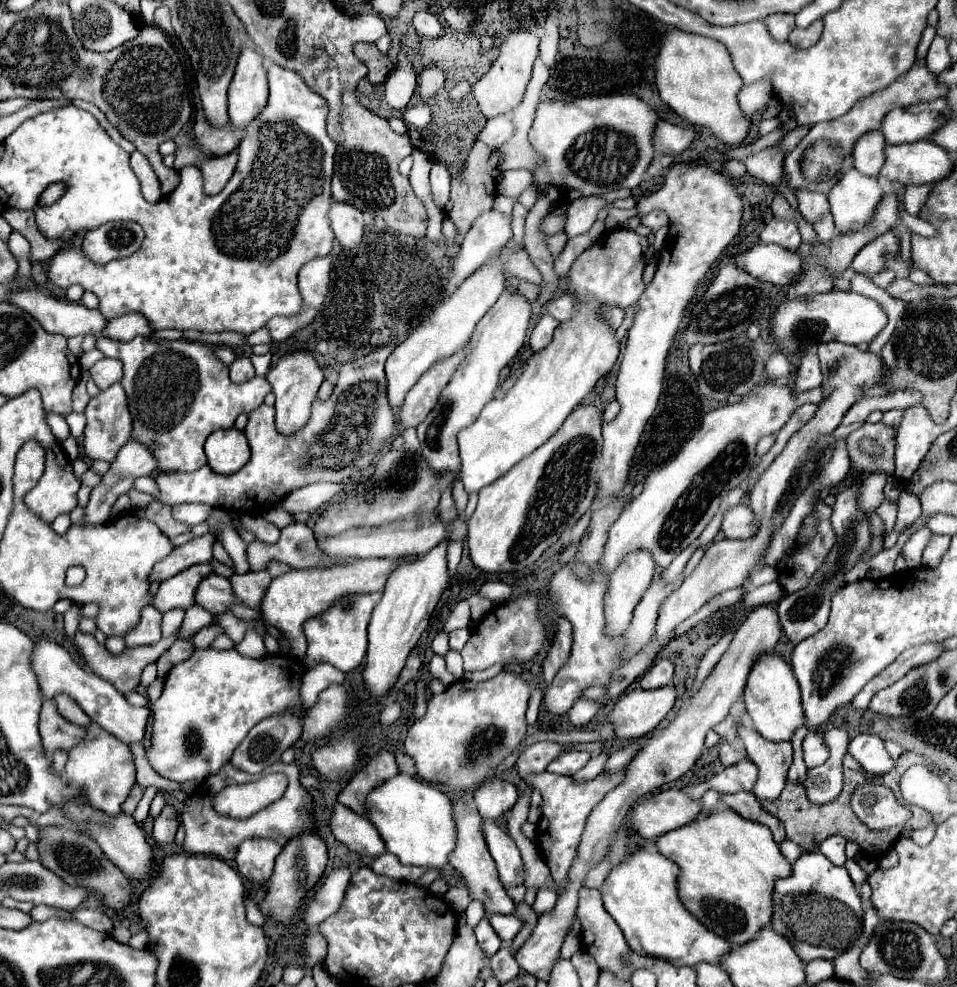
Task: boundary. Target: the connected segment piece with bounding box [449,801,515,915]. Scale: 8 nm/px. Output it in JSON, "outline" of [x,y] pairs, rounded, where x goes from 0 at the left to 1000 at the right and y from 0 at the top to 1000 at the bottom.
{"outline":[[[473,812],[475,816],[475,834],[478,834],[478,860],[469,868],[471,878],[482,887],[486,893],[490,907],[494,913],[503,913],[509,925],[524,925],[524,927],[534,927],[538,921],[536,911],[528,905],[517,874],[507,858],[507,848],[503,846],[503,828],[501,824],[492,822],[484,812]]]}

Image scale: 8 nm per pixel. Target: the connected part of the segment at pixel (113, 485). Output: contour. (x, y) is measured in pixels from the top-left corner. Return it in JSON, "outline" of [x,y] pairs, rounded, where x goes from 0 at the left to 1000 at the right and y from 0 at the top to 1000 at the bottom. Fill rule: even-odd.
{"outline":[[[133,447],[133,449],[126,453],[126,457],[122,459],[122,463],[120,463],[120,467],[116,469],[114,477],[108,481],[106,489],[95,497],[95,508],[93,508],[93,512],[89,514],[91,520],[89,520],[89,526],[87,526],[85,530],[93,530],[93,532],[106,532],[106,530],[110,530],[110,528],[114,526],[116,514],[118,514],[118,510],[122,508],[122,504],[129,502],[129,499],[133,499],[133,497],[139,493],[139,487],[141,487],[143,483],[154,483],[154,481],[158,481],[162,475],[164,475],[164,467],[160,465],[160,461],[156,461],[156,455],[154,455],[152,451],[147,451],[147,449]]]}

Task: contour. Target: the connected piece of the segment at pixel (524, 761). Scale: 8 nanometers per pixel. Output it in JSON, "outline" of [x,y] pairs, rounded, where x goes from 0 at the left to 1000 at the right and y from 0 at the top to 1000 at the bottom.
{"outline":[[[563,751],[557,753],[555,757],[551,757],[544,767],[540,769],[540,781],[546,787],[546,791],[551,791],[555,785],[567,783],[569,777],[582,769],[588,761],[592,759],[592,755],[586,753],[578,753],[578,751]]]}

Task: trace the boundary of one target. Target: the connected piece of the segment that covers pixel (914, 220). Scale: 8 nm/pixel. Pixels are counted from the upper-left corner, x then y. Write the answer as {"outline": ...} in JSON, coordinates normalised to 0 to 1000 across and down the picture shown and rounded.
{"outline":[[[939,208],[939,222],[941,222],[941,226],[946,228],[946,230],[950,230],[954,236],[960,236],[960,238],[964,238],[964,240],[975,240],[977,238],[977,232],[975,232],[975,228],[973,226],[969,226],[969,224],[962,224],[960,220],[954,220],[954,218],[950,218],[948,214],[946,214],[946,210],[944,208]]]}

